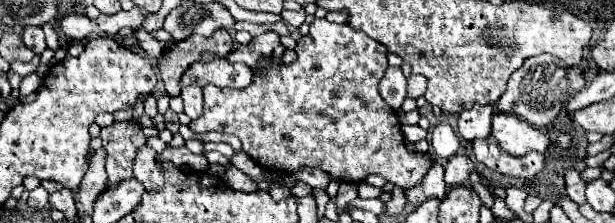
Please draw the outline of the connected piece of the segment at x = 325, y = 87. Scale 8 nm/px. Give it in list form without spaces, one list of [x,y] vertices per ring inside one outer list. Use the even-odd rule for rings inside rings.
[[[314,19],[309,27],[309,33],[300,38],[302,41],[294,48],[298,55],[296,63],[286,65],[282,59],[274,61],[274,57],[260,59],[258,69],[252,71],[252,83],[244,89],[218,89],[216,85],[206,85],[204,113],[190,121],[190,131],[232,133],[242,141],[242,149],[258,165],[274,171],[294,171],[300,165],[308,165],[320,167],[336,181],[357,183],[368,175],[378,174],[404,190],[416,186],[428,173],[432,159],[426,161],[426,153],[410,153],[406,149],[400,121],[378,93],[378,81],[388,67],[388,49],[346,23],[338,25],[326,19]],[[328,119],[334,121],[334,137],[328,131]]]

